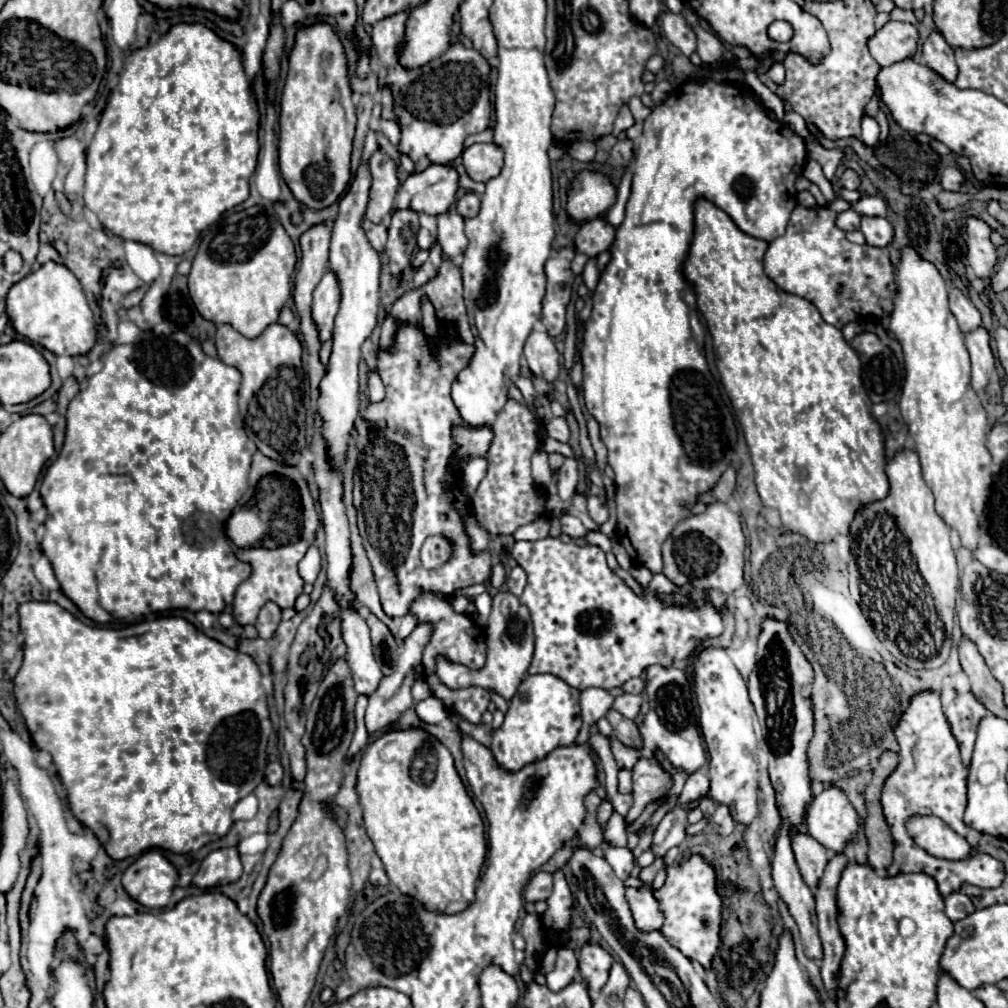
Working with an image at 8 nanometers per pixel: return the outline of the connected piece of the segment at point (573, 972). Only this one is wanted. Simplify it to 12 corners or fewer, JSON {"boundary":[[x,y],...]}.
{"boundary":[[568,947],[558,951],[554,971],[546,975],[546,987],[560,991],[580,979],[578,961]]}

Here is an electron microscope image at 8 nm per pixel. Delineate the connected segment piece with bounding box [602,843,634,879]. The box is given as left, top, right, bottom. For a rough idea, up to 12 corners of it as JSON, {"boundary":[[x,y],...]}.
{"boundary":[[602,843],[604,859],[620,879],[632,871],[634,859],[628,849]]}

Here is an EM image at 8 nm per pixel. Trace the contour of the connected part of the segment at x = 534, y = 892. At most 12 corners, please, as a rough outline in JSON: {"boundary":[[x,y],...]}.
{"boundary":[[538,871],[524,889],[526,901],[546,901],[552,873]]}

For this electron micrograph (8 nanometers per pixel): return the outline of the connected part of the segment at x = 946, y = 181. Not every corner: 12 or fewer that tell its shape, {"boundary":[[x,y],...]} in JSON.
{"boundary":[[946,167],[942,187],[960,191],[966,175],[960,167]]}

